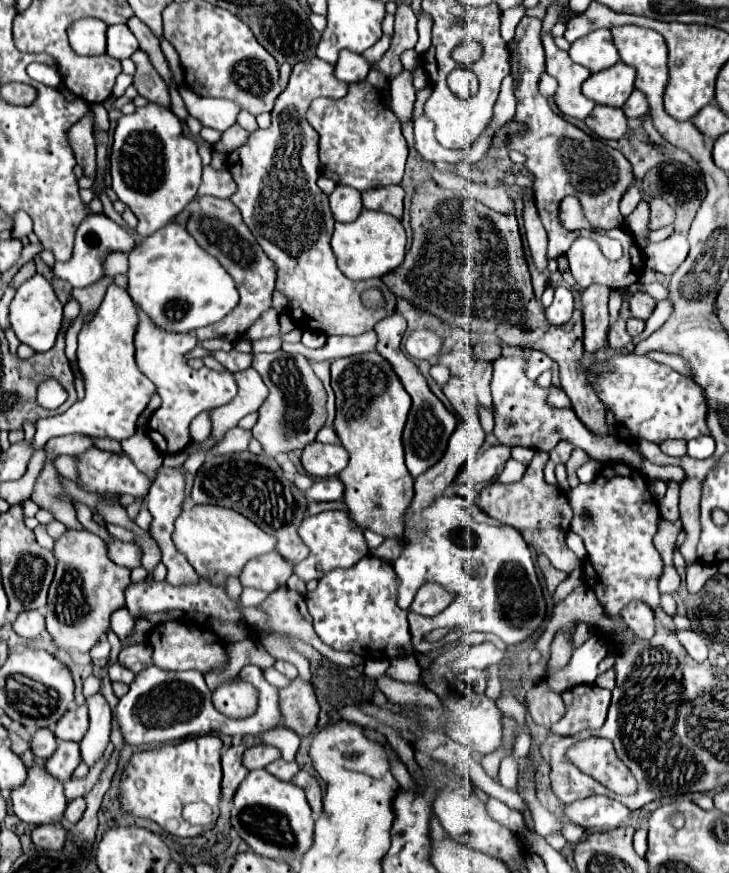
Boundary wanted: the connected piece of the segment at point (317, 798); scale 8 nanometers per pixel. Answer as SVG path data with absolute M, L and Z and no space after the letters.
M301 770L301 772L299 772L299 774L297 774L291 782L293 782L293 784L297 784L299 788L303 788L303 790L305 790L309 806L313 808L315 816L319 816L319 814L321 814L321 810L323 810L323 802L321 802L323 792L321 792L319 782L317 782L317 780L315 780L309 772L305 772L305 770Z

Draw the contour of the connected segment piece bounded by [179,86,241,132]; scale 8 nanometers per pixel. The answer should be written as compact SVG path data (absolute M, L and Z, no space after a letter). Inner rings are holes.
M179 86L179 94L189 110L191 116L195 116L203 126L215 128L219 132L227 130L235 124L235 118L239 114L239 106L231 100L221 98L201 98L195 92L191 92L187 86Z

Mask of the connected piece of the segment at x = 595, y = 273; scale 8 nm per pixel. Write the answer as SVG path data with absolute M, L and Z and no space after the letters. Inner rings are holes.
M575 238L567 250L567 258L573 278L583 288L591 284L605 284L617 290L629 288L639 280L639 266L635 266L635 272L631 272L629 256L623 256L619 262L611 262L601 254L597 242L589 238Z

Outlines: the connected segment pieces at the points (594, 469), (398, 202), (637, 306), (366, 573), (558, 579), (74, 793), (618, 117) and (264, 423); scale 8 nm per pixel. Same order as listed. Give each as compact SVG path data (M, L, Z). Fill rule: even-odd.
M589 460L587 464L583 464L579 470L577 470L577 476L579 476L579 480L581 482L591 482L591 480L595 480L595 476L599 474L599 470L601 470L601 464L597 462L597 460Z
M399 184L375 188L363 192L363 208L367 210L379 210L385 214L391 214L395 218L401 218L403 214L403 188Z
M635 292L633 298L631 298L631 316L633 318L641 318L641 320L647 320L651 316L651 312L655 310L655 300L645 294L645 292Z
M365 556L351 568L331 570L319 580L317 590L307 594L315 632L333 650L353 652L365 660L393 660L415 654L411 648L407 612L395 604L397 588L399 578L393 566L375 556Z
M539 556L539 558L537 558L537 564L539 564L539 568L541 568L541 572L543 572L543 578L545 578L545 582L547 582L547 590L553 594L555 588L567 578L567 574L561 572L561 570L557 570L557 568L553 568L551 562L549 562L545 556Z
M110 742L105 750L105 755L99 758L99 762L95 762L95 764L89 768L89 772L87 772L85 778L71 778L71 780L65 784L65 796L67 796L67 800L73 800L73 798L77 798L77 796L85 796L85 794L93 788L93 784L97 782L101 770L107 766L113 750L114 745Z
M595 106L593 112L585 118L585 124L591 132L605 140L619 140L627 132L625 114L611 106Z
M255 354L253 366L269 388L269 396L265 398L263 408L259 408L259 420L253 426L253 436L263 444L263 450L269 456L301 450L311 440L315 440L317 432L327 420L327 392L321 380L315 376L309 360L303 354Z

